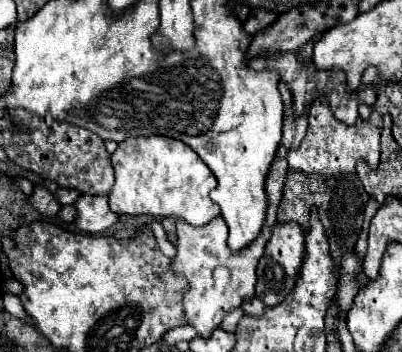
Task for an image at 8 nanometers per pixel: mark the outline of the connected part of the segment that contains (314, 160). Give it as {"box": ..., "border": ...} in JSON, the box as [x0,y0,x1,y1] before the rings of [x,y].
{"box":[286,99,382,175],"border":[[[316,99],[308,109],[308,133],[302,139],[296,151],[286,155],[290,171],[302,171],[306,175],[346,175],[354,173],[358,161],[366,161],[372,169],[378,169],[380,163],[380,131],[382,131],[382,117],[372,113],[368,121],[358,119],[356,125],[348,127],[342,121],[336,121],[330,105],[326,99]]]}

